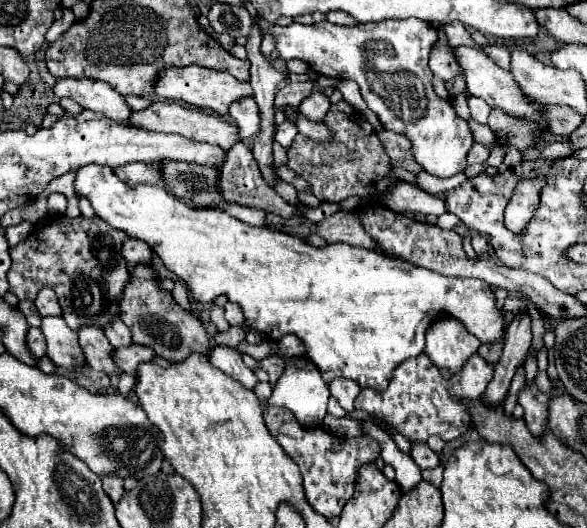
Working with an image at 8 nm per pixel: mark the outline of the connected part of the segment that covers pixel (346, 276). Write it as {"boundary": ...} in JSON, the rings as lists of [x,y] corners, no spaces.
{"boundary":[[[110,166],[80,168],[76,172],[74,188],[78,194],[90,198],[98,218],[126,232],[130,238],[140,238],[150,244],[162,258],[164,266],[190,286],[196,300],[212,302],[216,296],[226,294],[230,302],[238,302],[242,306],[246,322],[260,330],[268,340],[276,342],[284,334],[296,334],[302,338],[308,350],[306,356],[316,364],[316,368],[320,368],[326,382],[344,376],[358,382],[360,388],[384,392],[396,366],[406,358],[422,354],[428,326],[444,316],[458,318],[480,342],[494,344],[504,338],[504,312],[496,306],[494,290],[482,280],[438,276],[426,268],[412,266],[398,258],[388,258],[376,250],[352,248],[348,244],[314,248],[296,236],[286,236],[284,232],[264,226],[250,226],[220,210],[188,208],[160,186],[128,188]]]}

